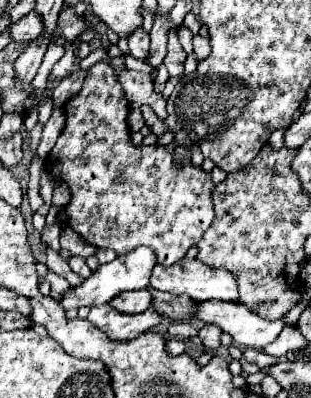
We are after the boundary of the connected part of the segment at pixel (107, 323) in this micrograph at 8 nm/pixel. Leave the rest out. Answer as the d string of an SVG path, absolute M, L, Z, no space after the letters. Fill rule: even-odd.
M109 303L101 307L91 307L87 319L93 325L97 325L101 331L105 331L111 339L117 339L117 341L135 339L163 321L163 317L157 311L147 309L137 315L125 315L115 311Z

